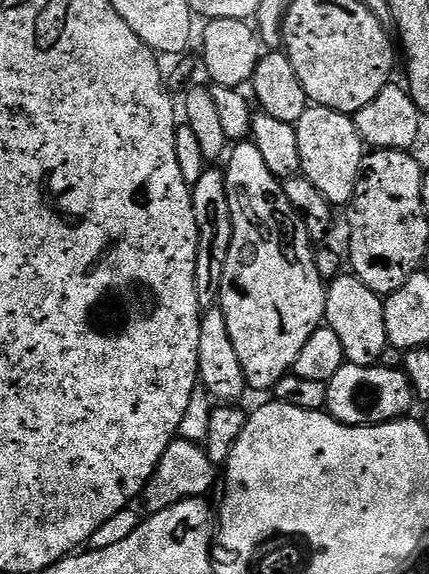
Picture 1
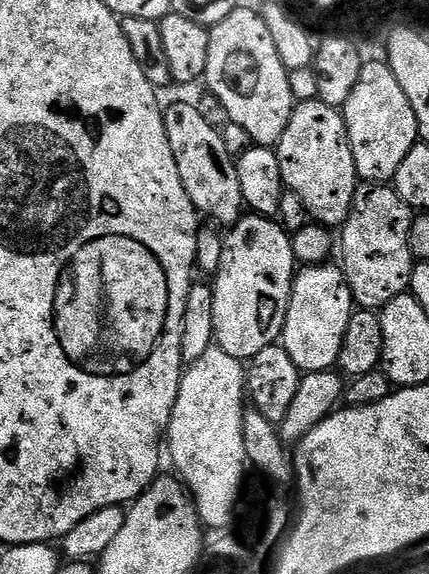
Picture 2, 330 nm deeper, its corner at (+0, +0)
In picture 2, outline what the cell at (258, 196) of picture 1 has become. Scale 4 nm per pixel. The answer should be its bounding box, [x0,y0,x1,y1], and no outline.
[212,214,298,362]

